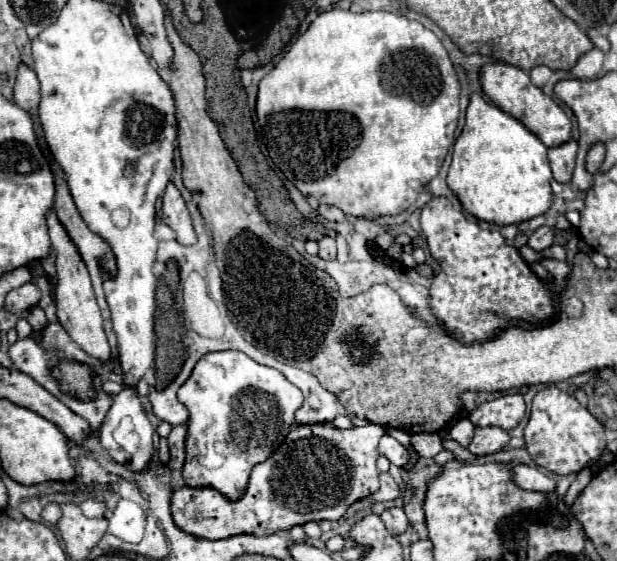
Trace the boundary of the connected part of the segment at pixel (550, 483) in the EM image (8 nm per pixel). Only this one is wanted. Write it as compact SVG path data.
M517 465L517 469L513 469L513 475L515 475L515 483L529 491L551 493L551 491L555 491L555 485L557 485L551 477L547 477L539 469L527 467L527 465Z

